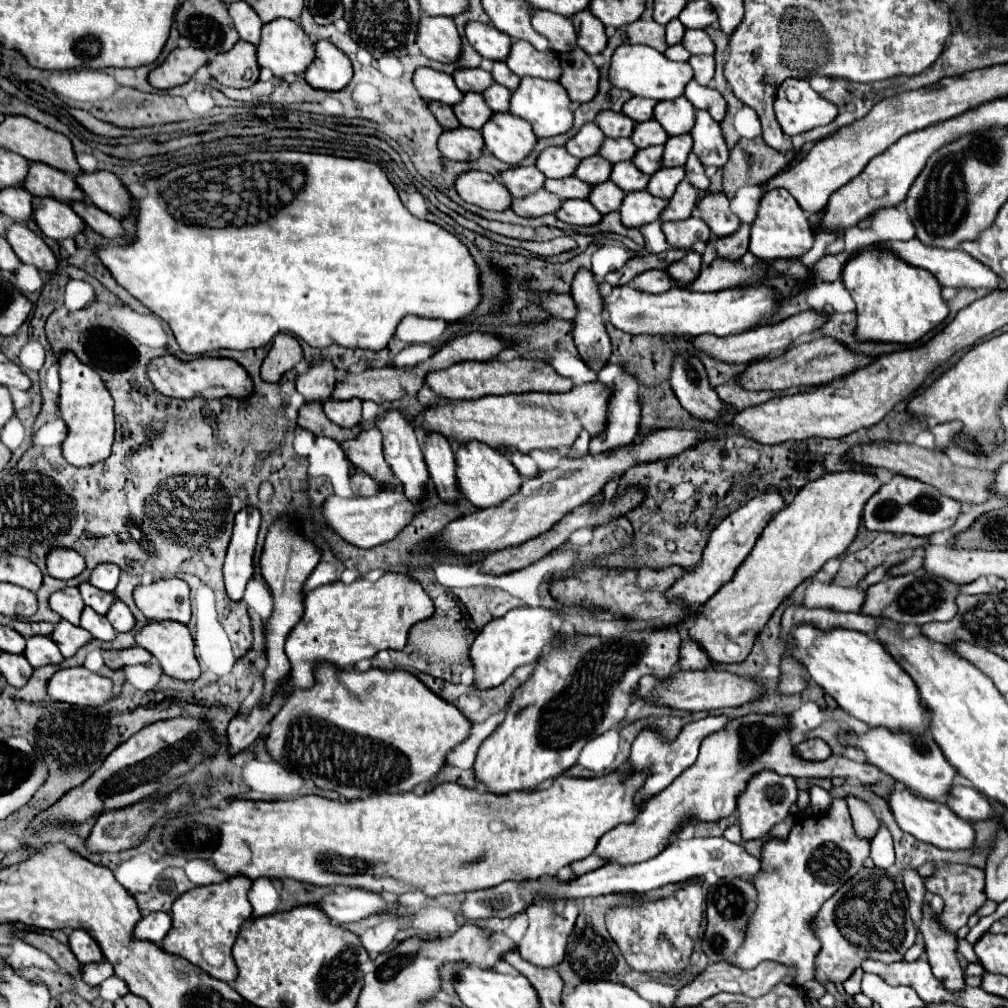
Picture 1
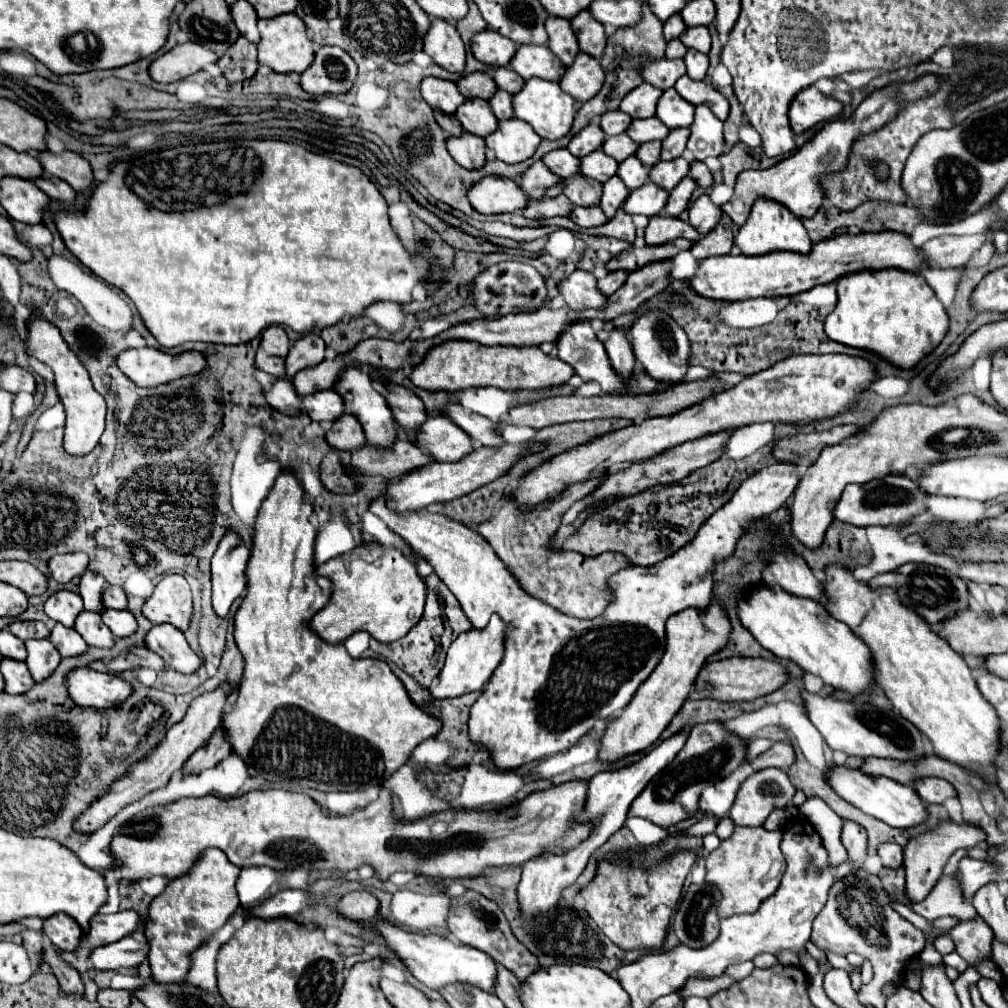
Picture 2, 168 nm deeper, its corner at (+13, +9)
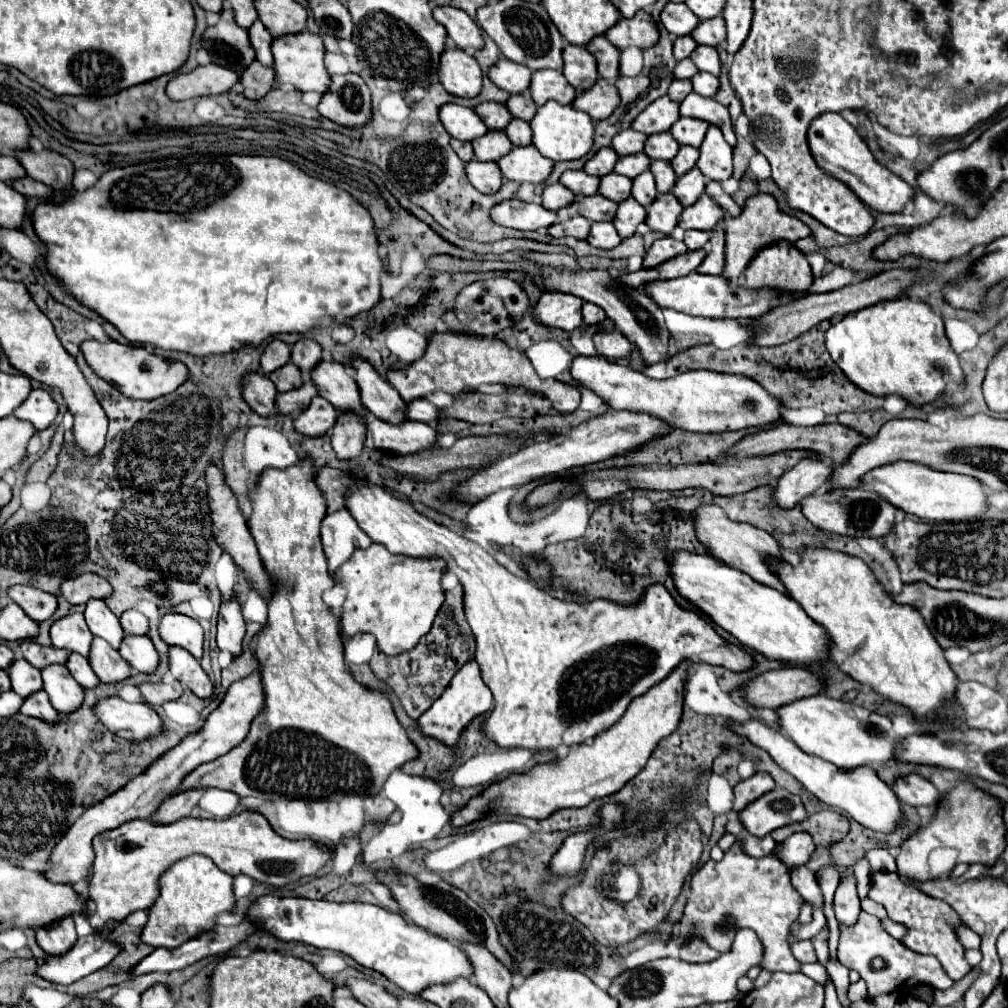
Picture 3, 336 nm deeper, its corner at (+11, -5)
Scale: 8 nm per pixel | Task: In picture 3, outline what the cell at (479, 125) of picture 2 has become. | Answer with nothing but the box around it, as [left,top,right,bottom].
[473,130,513,162]

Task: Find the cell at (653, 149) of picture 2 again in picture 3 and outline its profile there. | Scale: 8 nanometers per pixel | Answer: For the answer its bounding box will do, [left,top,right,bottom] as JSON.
[651,160,677,192]

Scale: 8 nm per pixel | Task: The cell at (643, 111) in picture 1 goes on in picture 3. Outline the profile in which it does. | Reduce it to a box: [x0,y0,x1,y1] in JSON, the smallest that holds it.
[633,96,679,134]

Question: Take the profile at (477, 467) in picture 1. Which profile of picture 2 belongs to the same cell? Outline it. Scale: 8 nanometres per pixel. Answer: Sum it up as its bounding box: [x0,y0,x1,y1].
[417,418,473,462]

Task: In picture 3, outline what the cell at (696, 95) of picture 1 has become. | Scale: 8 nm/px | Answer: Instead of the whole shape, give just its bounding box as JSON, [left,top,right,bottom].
[681,92,737,146]

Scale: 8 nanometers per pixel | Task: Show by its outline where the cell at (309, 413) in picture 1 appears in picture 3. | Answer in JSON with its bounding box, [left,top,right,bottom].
[243,372,277,416]

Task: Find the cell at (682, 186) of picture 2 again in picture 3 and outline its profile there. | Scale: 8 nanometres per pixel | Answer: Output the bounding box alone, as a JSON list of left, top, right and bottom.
[679,194,725,230]

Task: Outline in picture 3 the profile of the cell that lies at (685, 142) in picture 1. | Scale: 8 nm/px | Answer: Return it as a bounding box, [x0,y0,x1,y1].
[671,146,699,176]

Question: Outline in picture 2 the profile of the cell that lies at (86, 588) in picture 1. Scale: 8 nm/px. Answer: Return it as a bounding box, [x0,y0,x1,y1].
[101,586,127,610]

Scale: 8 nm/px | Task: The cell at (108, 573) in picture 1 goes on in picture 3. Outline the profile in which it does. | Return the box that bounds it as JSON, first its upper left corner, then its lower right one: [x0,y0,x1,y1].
[85,600,125,650]

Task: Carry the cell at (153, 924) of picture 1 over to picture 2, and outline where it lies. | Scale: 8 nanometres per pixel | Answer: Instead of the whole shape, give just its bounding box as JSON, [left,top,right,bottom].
[85,910,141,946]

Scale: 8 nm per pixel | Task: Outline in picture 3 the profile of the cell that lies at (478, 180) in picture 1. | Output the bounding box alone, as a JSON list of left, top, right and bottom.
[491,198,557,230]

